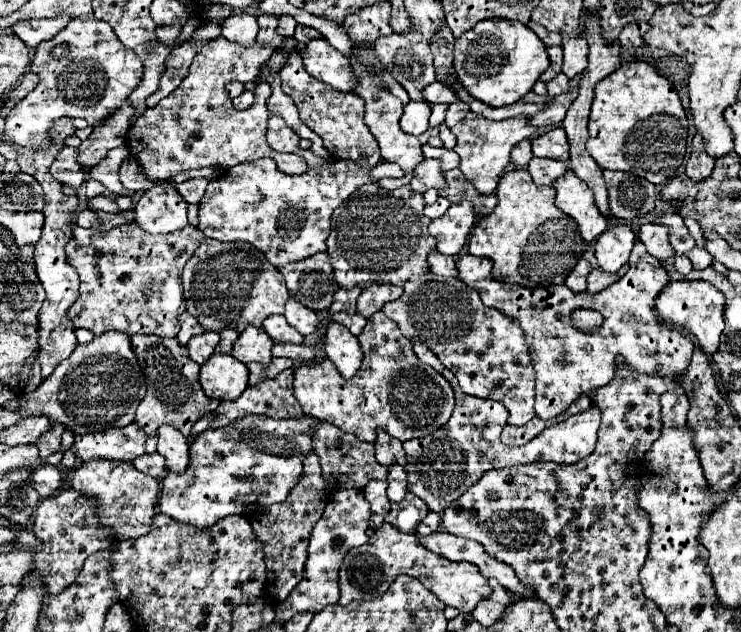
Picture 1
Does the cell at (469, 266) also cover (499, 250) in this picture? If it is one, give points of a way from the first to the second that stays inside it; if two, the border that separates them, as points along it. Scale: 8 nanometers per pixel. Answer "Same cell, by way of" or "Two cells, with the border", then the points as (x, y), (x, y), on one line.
Two cells, with the border (465, 251), (472, 256), (486, 257), (492, 260), (492, 276), (500, 282), (521, 284), (528, 288), (548, 287), (552, 284), (564, 283)

